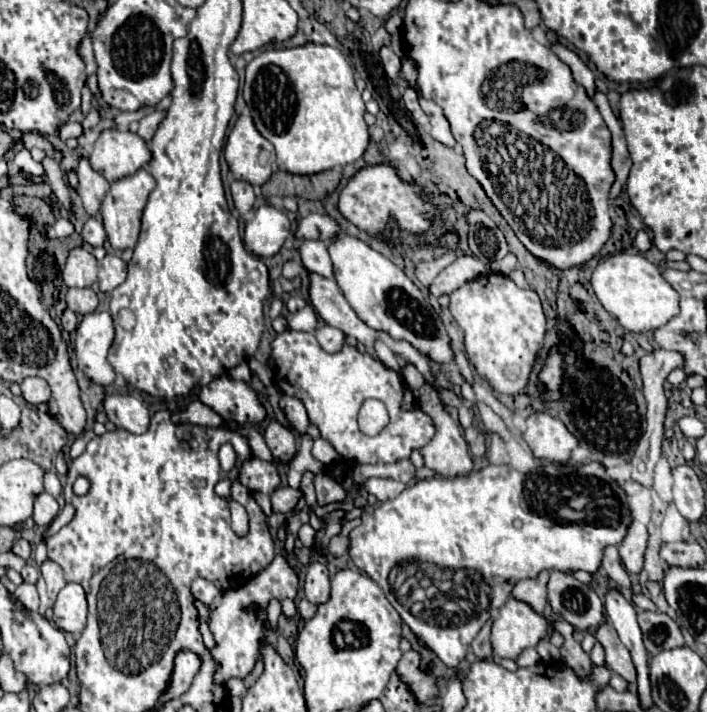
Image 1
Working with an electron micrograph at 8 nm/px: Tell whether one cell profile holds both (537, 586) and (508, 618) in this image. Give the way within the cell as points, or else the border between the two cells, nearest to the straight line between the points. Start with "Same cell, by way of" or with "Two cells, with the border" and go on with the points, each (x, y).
Two cells, with the border (511, 597), (526, 602), (536, 612), (543, 613)

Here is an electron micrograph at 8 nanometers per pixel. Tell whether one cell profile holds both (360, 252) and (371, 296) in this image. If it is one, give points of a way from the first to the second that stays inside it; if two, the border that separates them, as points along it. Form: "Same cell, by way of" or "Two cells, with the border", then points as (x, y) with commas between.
Same cell, by way of (367, 293)

